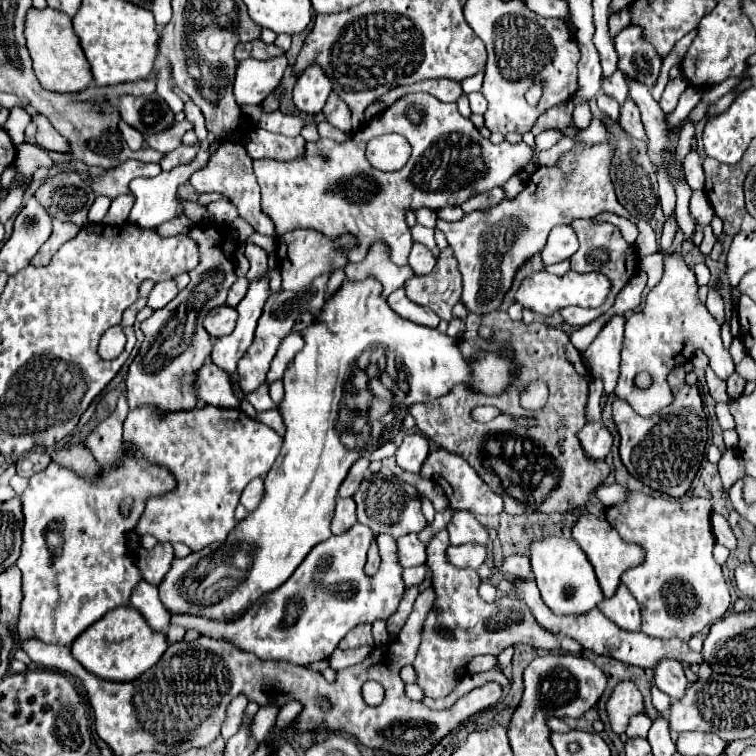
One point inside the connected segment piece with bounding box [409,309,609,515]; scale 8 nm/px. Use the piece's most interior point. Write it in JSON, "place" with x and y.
{"place":[516,461]}

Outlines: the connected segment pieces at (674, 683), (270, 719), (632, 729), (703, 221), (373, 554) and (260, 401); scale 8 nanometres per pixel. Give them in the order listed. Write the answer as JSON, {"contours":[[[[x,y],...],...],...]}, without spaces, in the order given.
{"contours":[[[[663,659],[655,665],[653,671],[655,671],[655,683],[663,693],[667,693],[675,701],[685,695],[685,689],[689,685],[689,681],[685,679],[679,661]]],[[[267,707],[257,711],[257,715],[253,719],[253,725],[251,725],[251,735],[257,741],[263,741],[263,739],[269,737],[269,731],[271,731],[271,727],[275,723],[275,717],[277,717],[275,713],[277,713],[275,709],[267,709]]],[[[646,714],[634,716],[630,719],[626,735],[628,738],[647,738],[651,725],[652,721]]],[[[701,189],[693,191],[689,209],[691,209],[691,215],[695,215],[695,219],[699,221],[699,225],[709,225],[711,223],[711,217],[715,215],[711,203],[707,203],[707,199],[705,199],[705,195],[703,195]]],[[[372,541],[371,547],[369,548],[367,555],[365,571],[367,571],[369,575],[373,575],[373,573],[377,573],[379,566],[380,566],[380,556],[378,547],[376,542]]],[[[261,385],[257,391],[249,393],[247,399],[251,401],[251,405],[261,413],[261,411],[267,411],[267,409],[275,409],[277,405],[269,399],[269,393],[267,393],[267,385]]]]}

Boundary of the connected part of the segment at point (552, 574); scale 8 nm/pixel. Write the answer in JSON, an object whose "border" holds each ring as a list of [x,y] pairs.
{"border":[[[545,535],[541,539],[531,541],[529,553],[531,553],[529,555],[531,571],[541,591],[541,599],[555,615],[569,615],[569,613],[579,615],[593,609],[599,601],[603,601],[603,593],[595,579],[593,567],[585,557],[583,549],[575,543],[575,539]]]}

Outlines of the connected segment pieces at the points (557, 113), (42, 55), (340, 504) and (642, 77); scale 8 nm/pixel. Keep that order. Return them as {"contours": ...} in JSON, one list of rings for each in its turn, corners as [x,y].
{"contours":[[[[567,101],[567,103],[561,103],[561,105],[555,105],[551,107],[549,111],[545,111],[535,127],[533,127],[533,133],[541,133],[545,129],[563,129],[567,135],[571,135],[577,127],[573,125],[573,101]]],[[[29,7],[25,15],[25,39],[27,49],[33,59],[33,69],[43,87],[55,89],[55,91],[81,91],[91,83],[89,63],[83,55],[83,49],[79,45],[77,35],[71,27],[71,17],[63,11],[45,7]]],[[[339,497],[337,499],[337,507],[335,507],[335,515],[333,515],[333,523],[331,523],[331,531],[343,533],[349,527],[353,527],[357,523],[357,515],[355,515],[355,501],[351,497]]],[[[627,25],[615,37],[615,49],[619,55],[619,69],[627,79],[639,79],[645,85],[657,81],[661,57],[655,47],[643,39],[643,29],[639,25]]]]}

